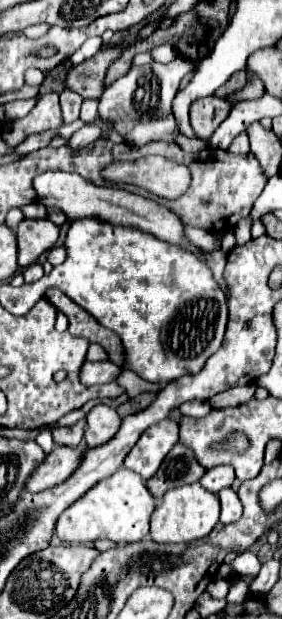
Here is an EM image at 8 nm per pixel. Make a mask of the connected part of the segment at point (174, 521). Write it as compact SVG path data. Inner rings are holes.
M200 483L184 485L164 493L162 501L156 505L150 521L150 535L156 543L190 543L194 539L206 537L218 523L220 501L214 493L206 491Z

